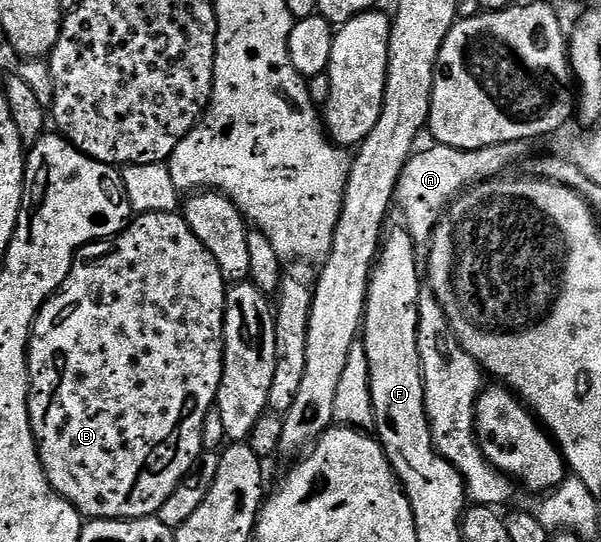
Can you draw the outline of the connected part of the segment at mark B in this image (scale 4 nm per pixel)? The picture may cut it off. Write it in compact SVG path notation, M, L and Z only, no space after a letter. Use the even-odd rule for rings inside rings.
M159 212L158 214L139 214L130 221L121 233L113 238L107 238L100 242L91 242L88 246L83 247L77 254L77 259L73 261L71 272L67 280L57 289L56 294L46 302L42 310L37 313L37 318L33 322L33 332L29 336L29 423L33 429L33 439L37 442L37 454L41 458L41 467L49 478L49 483L53 486L61 497L77 509L78 514L89 520L98 518L116 518L118 520L132 520L134 518L151 518L156 515L159 508L163 508L163 500L175 492L175 488L187 476L191 464L203 453L201 441L203 440L203 420L207 412L214 409L219 392L219 384L223 376L225 367L225 292L227 284L219 272L219 264L215 264L215 256L203 248L199 236L191 232L191 228L185 223L184 217L180 213Z

